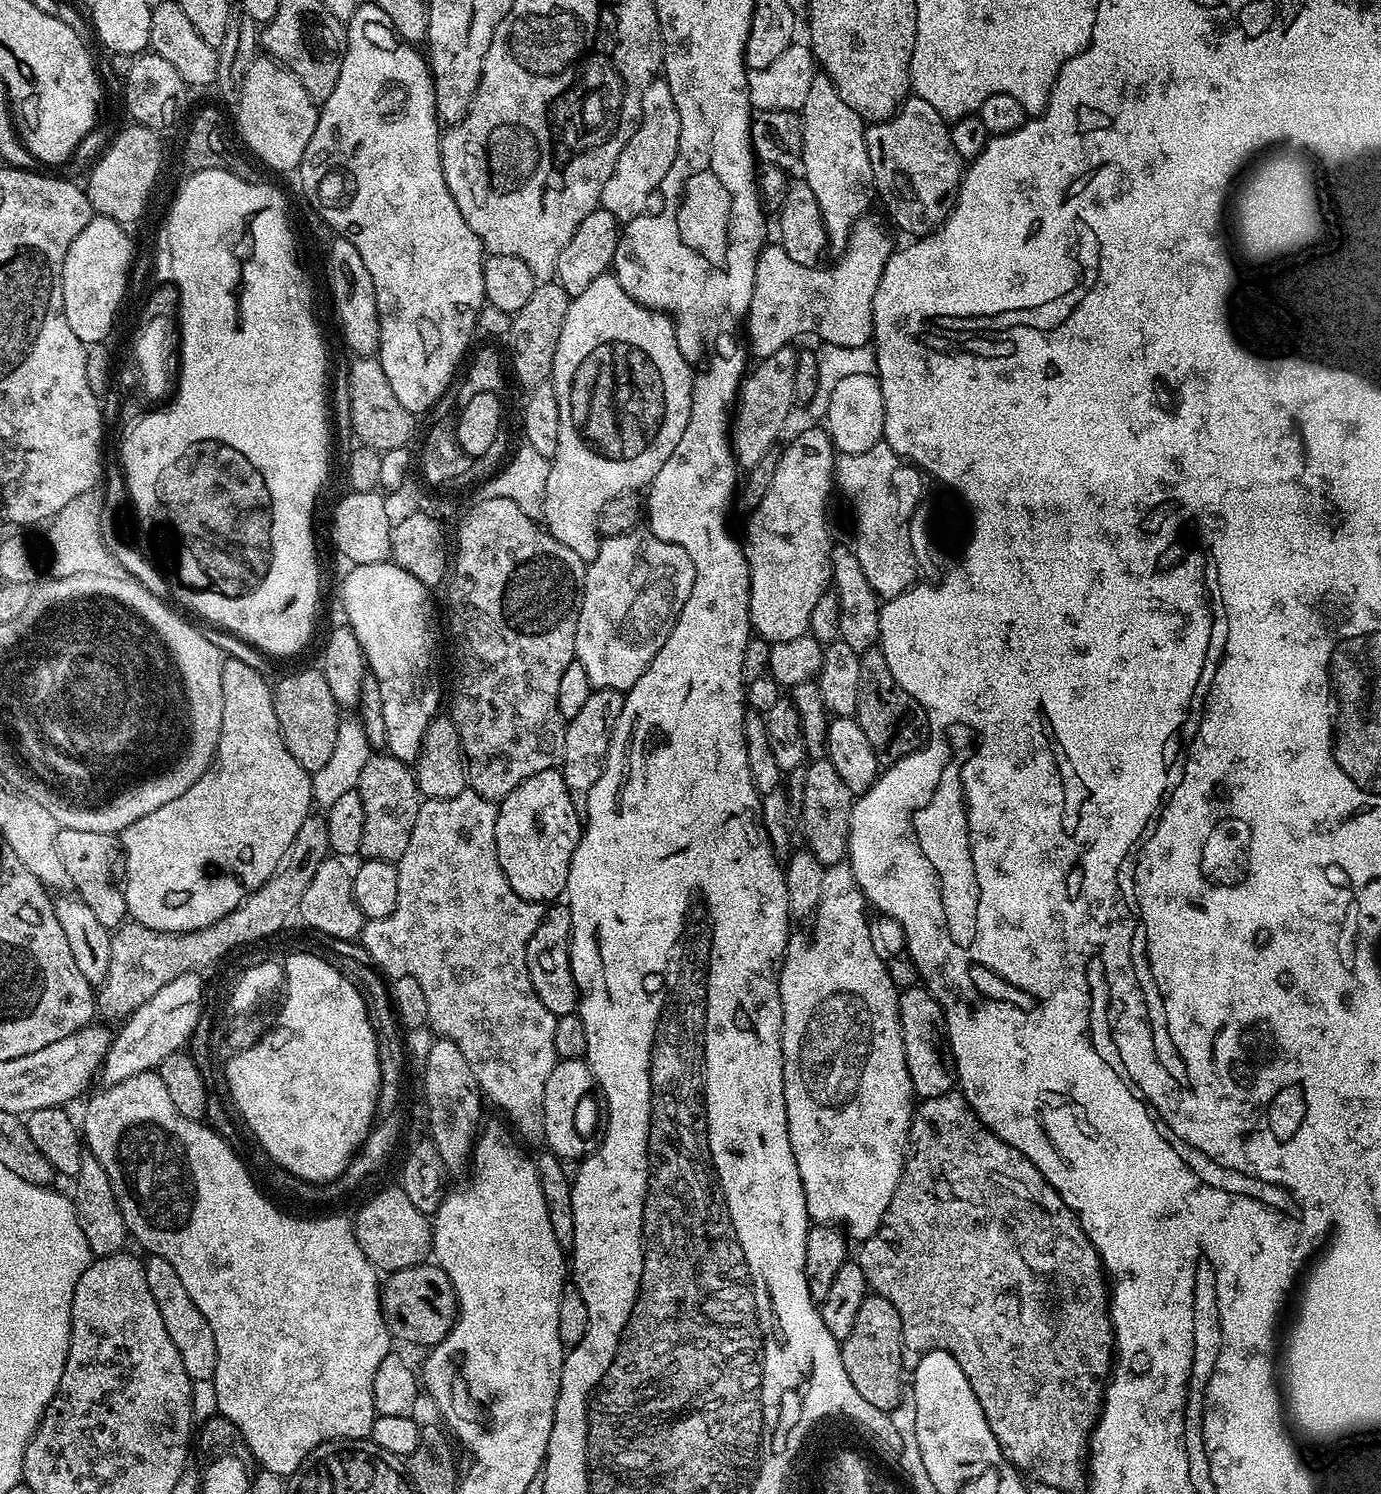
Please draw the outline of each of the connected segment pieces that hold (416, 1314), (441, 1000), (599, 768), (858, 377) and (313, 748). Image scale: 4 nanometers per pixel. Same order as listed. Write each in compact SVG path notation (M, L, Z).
M425 1262L391 1273L380 1290L380 1309L393 1341L431 1346L442 1342L456 1321L456 1292L448 1275L435 1262Z
M466 790L454 798L446 798L445 800L425 799L418 810L418 818L414 818L414 830L410 830L410 843L406 846L406 854L402 854L402 858L396 864L398 870L398 906L394 906L394 914L390 914L386 918L367 921L358 940L360 944L364 943L364 948L368 951L369 957L367 956L367 959L385 977L414 977L418 986L422 986L422 994L426 994L428 1024L430 1028L436 1031L435 1035L441 1040L454 1042L454 1046L458 1046L458 1050L462 1050L466 1062L470 1062L470 1066L474 1070L474 1078L478 1082L481 1093L487 1098L487 1101L489 1098L494 1107L504 1111L505 1118L503 1117L503 1119L510 1125L511 1131L525 1145L543 1145L546 1134L546 1118L544 1117L546 1078L550 1078L554 1066L558 1063L558 1057L554 1050L554 1026L558 1018L554 1014L550 1014L550 1010L546 1010L546 1006L542 1006L538 994L534 994L534 986L530 982L530 970L526 966L526 946L530 942L530 934L534 934L534 930L538 930L538 926L544 921L546 908L543 903L522 898L512 889L506 874L502 874L502 866L498 862L496 843L494 842L496 810L497 805L493 801L482 798L477 792L471 790Z
M593 688L590 698L582 705L582 710L567 721L564 729L564 763L562 771L566 790L570 790L570 798L578 810L588 807L590 793L600 784L600 775L608 763L608 751L612 745L612 729L616 727L616 719L624 705L625 693L613 688Z
M850 374L842 378L829 393L824 424L833 447L841 455L866 453L881 443L885 428L885 400L882 398L880 380L874 374Z
M313 668L282 677L274 684L272 694L282 738L290 754L294 754L294 758L309 774L322 770L322 766L330 762L330 754L334 754L334 742L338 742L338 726L342 719L341 709L334 694L330 694L330 686L326 686L323 671Z

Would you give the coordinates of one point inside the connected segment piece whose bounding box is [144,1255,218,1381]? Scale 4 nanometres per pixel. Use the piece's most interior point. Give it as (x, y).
(191, 1334)

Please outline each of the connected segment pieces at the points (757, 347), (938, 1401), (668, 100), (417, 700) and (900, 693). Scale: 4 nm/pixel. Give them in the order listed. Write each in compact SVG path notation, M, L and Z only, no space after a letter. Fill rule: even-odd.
M865 214L856 221L852 228L852 233L848 239L847 248L843 249L840 262L836 268L828 268L823 272L823 267L817 266L815 268L807 268L806 266L798 266L798 262L794 262L794 258L790 258L790 254L786 254L786 250L780 247L779 243L769 243L760 252L760 257L756 263L756 285L752 288L752 301L748 307L748 314L746 317L746 325L748 324L748 340L746 336L746 344L750 349L751 355L756 358L763 358L774 354L774 350L782 350L789 347L793 342L799 338L803 332L817 332L821 336L821 341L824 344L833 344L834 346L842 346L843 348L862 348L865 347L873 339L872 334L872 307L874 306L874 290L878 290L878 282L882 278L882 270L886 270L886 262L892 257L894 251L894 243L888 237L888 232L879 224L878 221L872 217L872 214Z
M934 1350L928 1352L910 1372L910 1407L916 1412L916 1437L920 1447L922 1466L936 1478L943 1472L962 1472L975 1474L987 1472L997 1467L996 1460L1001 1459L1000 1447L994 1434L988 1428L982 1406L972 1389L972 1381L958 1366L958 1362L949 1352Z
M653 78L642 94L640 125L634 130L630 142L626 142L622 154L618 154L614 174L608 176L606 186L602 186L600 207L614 214L617 222L633 220L649 211L648 203L651 202L652 195L657 195L660 184L678 154L679 133L680 115L678 106L674 106L674 94L670 94L667 80Z
M394 562L382 564L358 564L347 569L349 572L344 576L344 585L340 588L340 600L344 603L344 612L348 615L347 627L352 629L353 634L358 638L358 642L364 651L364 663L367 671L378 680L379 693L382 696L382 718L386 722L386 745L387 755L398 758L405 762L415 761L416 755L420 753L422 738L426 734L426 726L435 718L442 708L442 692L440 696L440 680L436 677L436 672L432 669L432 663L436 660L436 628L432 625L432 596L429 585L418 582L414 574L402 570Z
M873 646L860 657L860 681L858 682L858 706L854 717L862 726L866 738L870 738L870 746L874 746L874 754L880 760L881 765L900 764L904 762L911 752L916 752L923 746L924 740L929 739L928 719L922 710L922 706L890 674L886 666L886 658L881 654L879 647Z

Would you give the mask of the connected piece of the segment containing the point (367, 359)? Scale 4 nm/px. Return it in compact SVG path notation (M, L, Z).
M357 356L351 361L348 368L348 416L352 419L352 432L357 436L359 443L365 448L372 448L375 452L387 454L395 448L404 448L412 440L412 431L416 428L417 417L402 402L394 390L390 390L390 382L386 379L386 370L382 370L376 356Z

